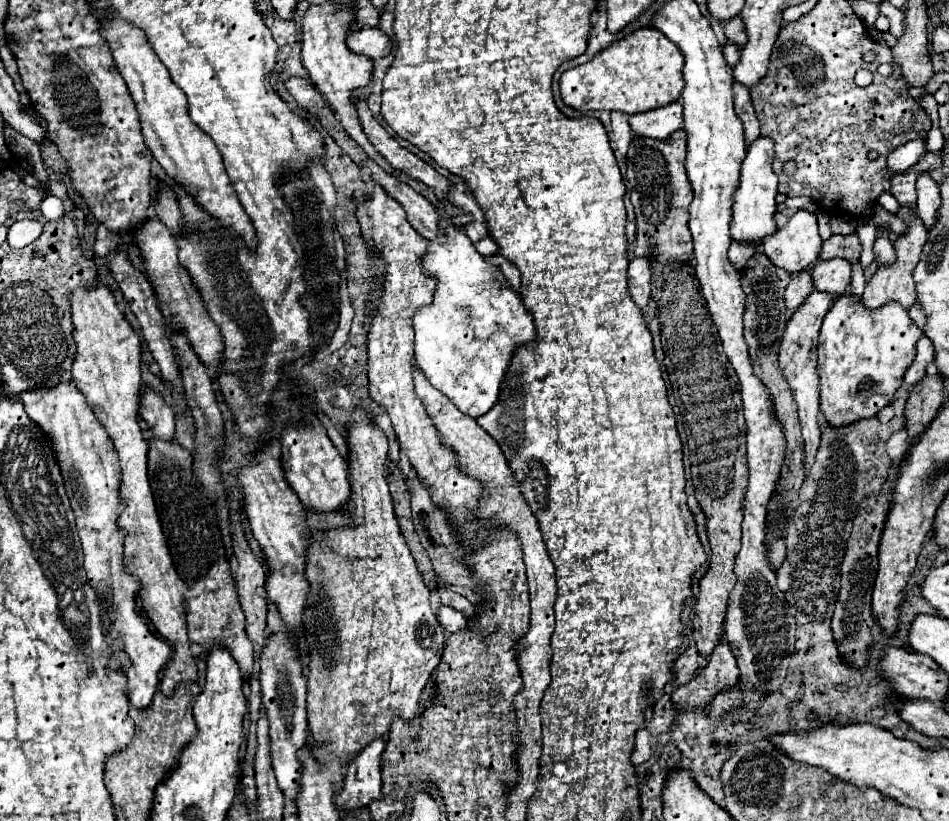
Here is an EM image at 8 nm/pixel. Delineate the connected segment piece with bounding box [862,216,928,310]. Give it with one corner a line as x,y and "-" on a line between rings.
918,216
906,220
906,234
900,234
892,242
894,252
896,252
896,260
892,264
878,266
876,272
872,274
872,278
866,284
866,290
862,294
862,302
866,306
876,308
880,304
886,304
888,300
896,300
896,302
900,302
908,310
914,304
914,300
916,300
916,288
914,288
914,282
912,282
912,270
916,268
916,264
920,260
920,252
922,252
922,246
924,246
926,238
928,238
928,230
926,230
924,222

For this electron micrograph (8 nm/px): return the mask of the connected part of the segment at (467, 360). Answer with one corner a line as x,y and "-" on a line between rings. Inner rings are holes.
442,220
442,226
446,228
446,240
430,242
428,252
422,260
424,272
438,280
438,288
434,302
428,308
422,308
414,318
416,366
426,374
428,382
436,390
446,394
464,414
480,418
498,402
504,372
508,370
516,350
524,342
536,338
536,328
532,316
522,308
520,296
512,292
504,284
504,276
500,276
500,272
496,272
496,268
492,268
492,264
488,264
482,254
476,252
466,232
452,228
446,220

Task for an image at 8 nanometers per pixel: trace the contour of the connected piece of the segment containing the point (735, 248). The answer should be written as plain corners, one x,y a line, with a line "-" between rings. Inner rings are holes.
732,240
728,250
728,259
732,262
736,270
742,270
744,264
754,256
754,252
758,250
760,246
756,244
750,244
750,242
738,242
738,240

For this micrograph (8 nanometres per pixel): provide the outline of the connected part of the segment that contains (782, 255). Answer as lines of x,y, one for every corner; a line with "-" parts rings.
798,210
784,228
766,236
762,252
780,268
800,272
812,268
818,260
822,238
818,236
818,214

